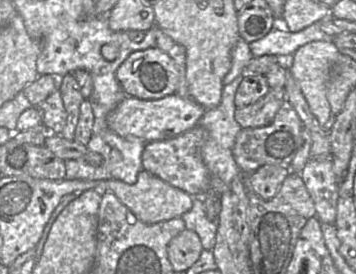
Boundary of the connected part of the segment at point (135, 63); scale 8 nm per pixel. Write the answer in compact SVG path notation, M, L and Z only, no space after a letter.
M153 47L129 55L117 69L116 78L128 97L158 100L175 94L179 72L167 53Z

